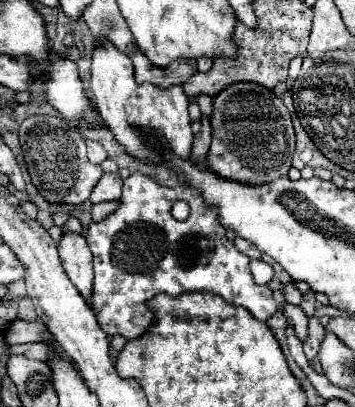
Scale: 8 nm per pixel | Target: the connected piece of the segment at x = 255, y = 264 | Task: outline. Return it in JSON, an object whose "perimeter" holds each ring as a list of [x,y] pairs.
{"perimeter":[[[252,260],[250,262],[250,268],[252,268],[252,274],[254,274],[254,280],[258,284],[268,284],[270,278],[274,276],[274,270],[270,264],[266,264],[264,260]]]}

